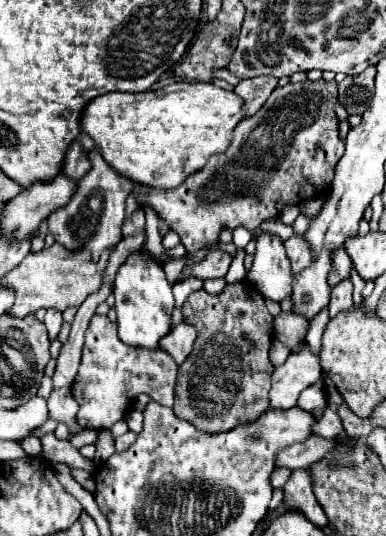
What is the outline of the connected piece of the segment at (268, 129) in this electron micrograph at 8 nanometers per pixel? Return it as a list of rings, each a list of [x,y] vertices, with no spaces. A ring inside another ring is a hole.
[[[303,81],[303,83],[287,83],[285,87],[277,87],[267,103],[257,111],[257,115],[245,117],[233,131],[233,141],[225,153],[213,155],[207,165],[195,173],[191,173],[179,187],[175,189],[157,189],[149,185],[135,183],[133,195],[141,205],[151,205],[159,219],[163,219],[173,231],[179,233],[181,243],[187,247],[187,253],[195,253],[201,247],[207,247],[219,239],[223,225],[227,229],[235,229],[239,225],[255,231],[263,221],[273,219],[279,211],[291,203],[297,205],[303,199],[311,199],[329,191],[329,183],[333,181],[337,161],[345,153],[345,141],[339,137],[339,119],[335,113],[335,105],[339,101],[337,81]]]

